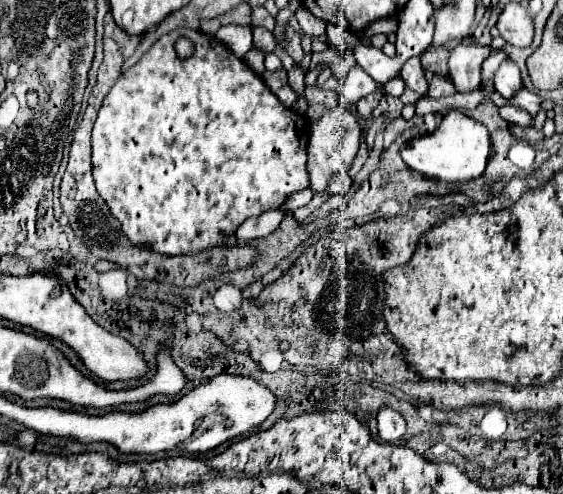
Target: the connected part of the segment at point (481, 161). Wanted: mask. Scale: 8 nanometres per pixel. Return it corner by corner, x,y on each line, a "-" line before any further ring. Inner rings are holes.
450,110
432,134
410,140
402,148
402,158
414,172
420,172
428,178
438,178
444,182
466,182
482,176
490,158
490,150
492,140
488,128
482,122
466,116
462,110

